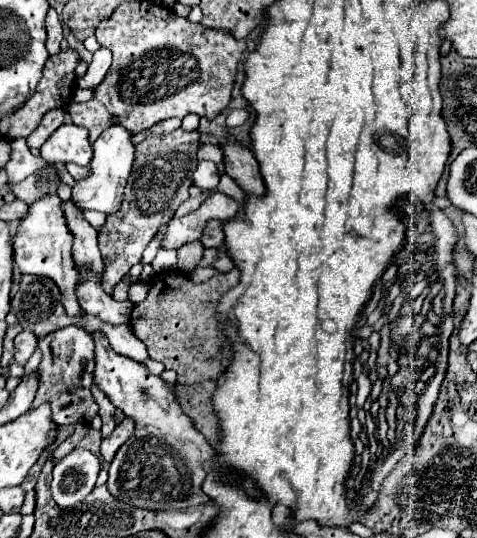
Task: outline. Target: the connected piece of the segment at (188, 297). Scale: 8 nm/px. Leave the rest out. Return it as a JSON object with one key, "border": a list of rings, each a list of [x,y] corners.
{"border":[[[181,271],[155,273],[145,301],[133,305],[133,333],[147,345],[151,359],[161,361],[165,369],[177,371],[177,383],[181,385],[209,379],[217,381],[233,359],[225,333],[219,327],[221,321],[217,319],[219,299],[233,287],[227,277],[227,273],[219,273],[205,283],[193,283],[187,273]]]}

